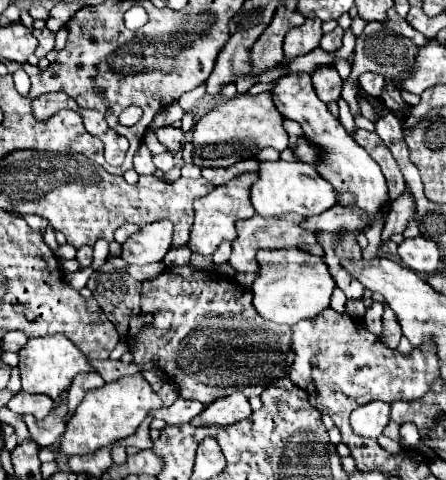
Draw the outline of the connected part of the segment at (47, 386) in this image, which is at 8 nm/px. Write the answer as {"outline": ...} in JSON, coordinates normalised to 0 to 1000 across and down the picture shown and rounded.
{"outline":[[[128,694],[114,702],[83,702],[65,706],[56,727],[43,731],[43,773],[52,794],[52,815],[61,819],[96,819],[119,831],[119,848],[137,840],[137,823],[146,810],[155,810],[168,781],[191,773],[213,773],[191,744],[146,698]]]}

